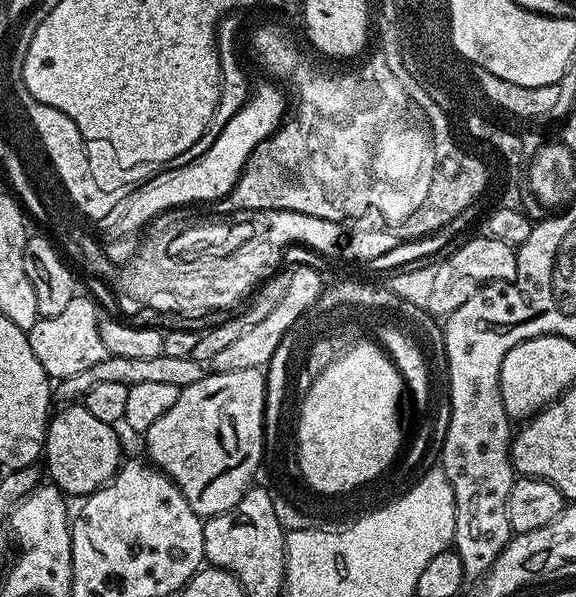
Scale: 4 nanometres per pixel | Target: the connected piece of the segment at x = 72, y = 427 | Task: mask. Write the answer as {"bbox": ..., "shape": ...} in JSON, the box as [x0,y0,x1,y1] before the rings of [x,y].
{"bbox":[45,403,125,498],"shape":[[[67,403],[56,408],[47,424],[45,460],[50,484],[59,488],[64,495],[86,498],[96,493],[102,485],[114,477],[125,454],[119,446],[116,426],[101,423],[82,403]]]}

